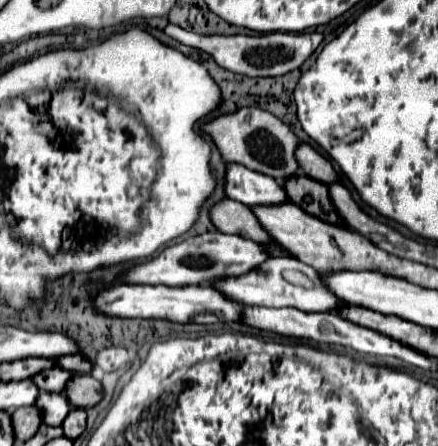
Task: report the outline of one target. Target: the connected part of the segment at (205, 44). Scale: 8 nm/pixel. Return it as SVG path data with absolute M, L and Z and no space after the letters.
M168 24L164 32L186 46L208 52L210 56L214 56L218 66L244 76L282 76L292 70L298 70L314 54L318 44L324 40L320 32L302 32L302 34L274 32L274 34L262 34L262 36L200 36L176 24Z

